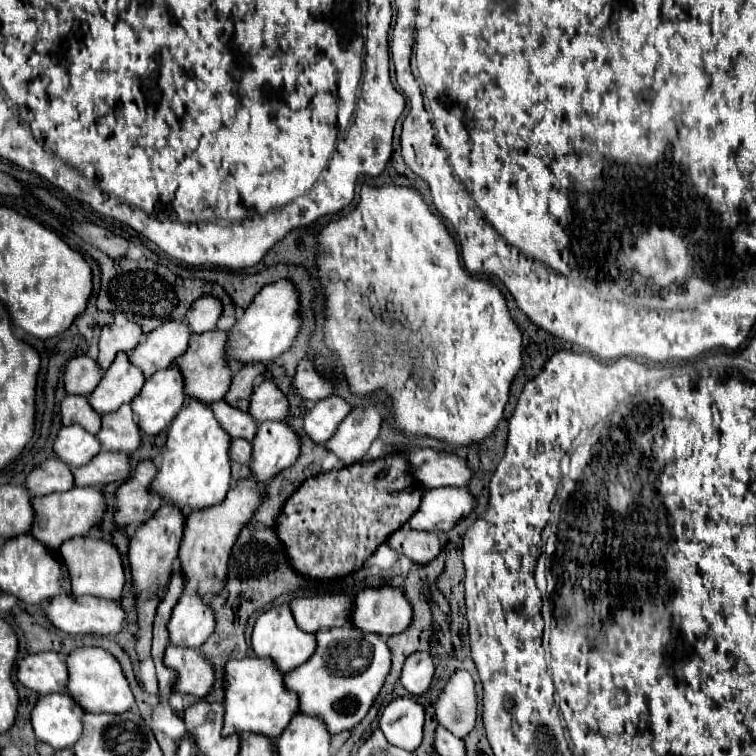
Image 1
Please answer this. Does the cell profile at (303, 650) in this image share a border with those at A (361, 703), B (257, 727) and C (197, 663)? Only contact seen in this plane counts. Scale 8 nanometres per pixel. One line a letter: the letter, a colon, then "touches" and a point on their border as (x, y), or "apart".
A: touches (309, 658)
B: touches (273, 661)
C: apart

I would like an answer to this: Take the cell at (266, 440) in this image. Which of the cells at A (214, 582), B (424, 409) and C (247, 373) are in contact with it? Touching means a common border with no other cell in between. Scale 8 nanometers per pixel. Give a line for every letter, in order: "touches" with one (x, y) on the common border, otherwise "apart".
A: touches (256, 480)
B: apart
C: apart

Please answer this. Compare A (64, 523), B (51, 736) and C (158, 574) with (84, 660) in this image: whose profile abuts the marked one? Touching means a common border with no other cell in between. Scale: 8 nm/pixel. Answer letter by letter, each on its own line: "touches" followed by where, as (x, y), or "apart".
A: apart
B: touches (77, 701)
C: apart

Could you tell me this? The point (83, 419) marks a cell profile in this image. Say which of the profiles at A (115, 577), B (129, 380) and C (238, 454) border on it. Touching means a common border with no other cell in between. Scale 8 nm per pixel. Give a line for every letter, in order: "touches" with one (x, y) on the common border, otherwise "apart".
A: apart
B: touches (92, 407)
C: apart

